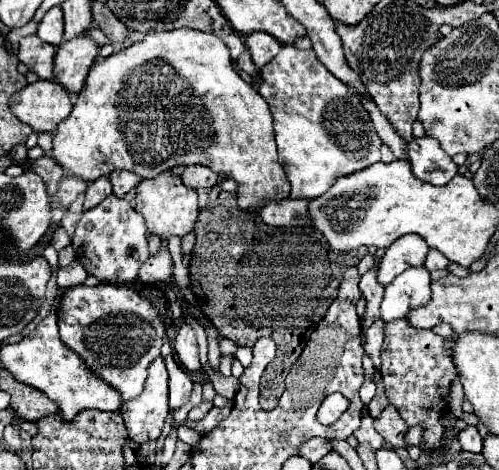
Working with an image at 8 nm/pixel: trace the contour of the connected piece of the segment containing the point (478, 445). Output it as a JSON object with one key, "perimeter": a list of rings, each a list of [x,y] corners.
{"perimeter":[[[468,425],[464,431],[460,431],[458,441],[460,441],[464,451],[472,451],[472,453],[482,451],[482,437],[480,437],[480,433],[478,433],[478,429],[474,425]]]}

